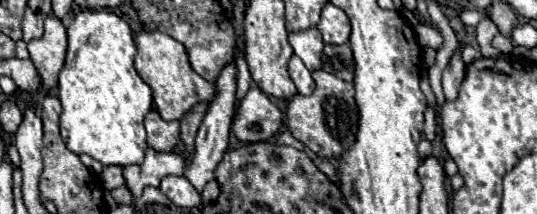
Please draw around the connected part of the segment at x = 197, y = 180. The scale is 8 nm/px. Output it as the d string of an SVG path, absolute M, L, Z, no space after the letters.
M228 63L222 71L220 71L220 77L214 81L216 85L216 97L208 103L208 109L204 113L204 119L202 119L202 125L198 129L198 135L196 135L196 155L194 159L188 163L188 169L186 169L186 177L188 181L198 189L202 191L204 185L208 181L214 179L214 169L216 165L220 163L226 147L228 147L228 137L230 137L230 123L232 123L232 115L234 115L234 101L236 101L236 79L238 79L238 67L236 63Z

